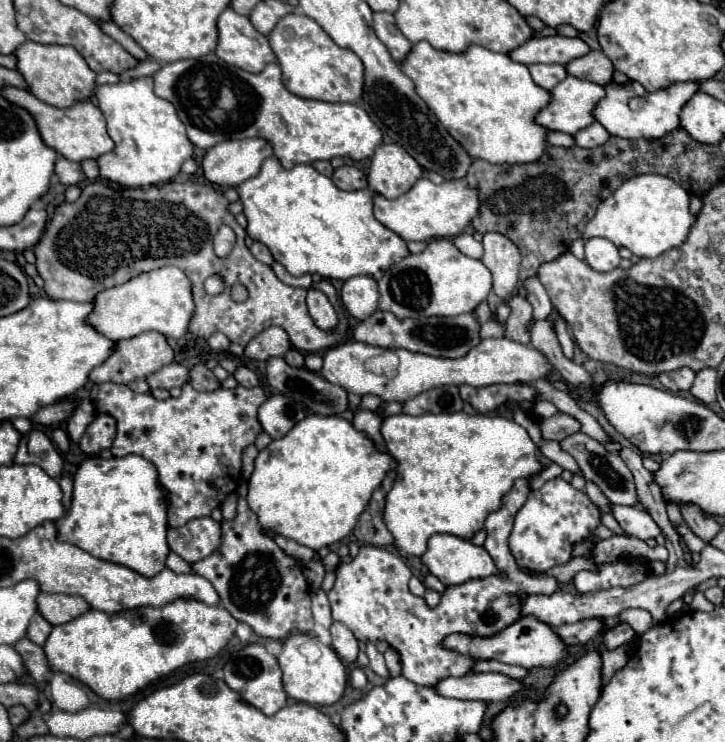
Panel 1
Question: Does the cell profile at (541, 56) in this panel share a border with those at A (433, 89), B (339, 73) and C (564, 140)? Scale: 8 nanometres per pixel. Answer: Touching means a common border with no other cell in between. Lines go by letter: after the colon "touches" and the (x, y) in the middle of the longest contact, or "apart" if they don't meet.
A: touches (516, 61)
B: apart
C: apart

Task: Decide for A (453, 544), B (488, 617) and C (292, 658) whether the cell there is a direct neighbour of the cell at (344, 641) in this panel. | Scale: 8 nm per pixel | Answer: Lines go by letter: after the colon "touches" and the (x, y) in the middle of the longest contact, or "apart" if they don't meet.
A: apart
B: touches (349, 629)
C: touches (339, 656)

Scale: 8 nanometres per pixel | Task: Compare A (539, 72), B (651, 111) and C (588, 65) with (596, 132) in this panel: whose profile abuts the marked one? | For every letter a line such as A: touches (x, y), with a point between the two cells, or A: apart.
A: apart
B: touches (604, 127)
C: apart

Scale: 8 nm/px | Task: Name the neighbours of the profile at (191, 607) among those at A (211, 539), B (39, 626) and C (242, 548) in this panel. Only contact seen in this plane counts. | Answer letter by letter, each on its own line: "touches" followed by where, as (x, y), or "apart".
A: apart
B: touches (48, 635)
C: touches (229, 612)

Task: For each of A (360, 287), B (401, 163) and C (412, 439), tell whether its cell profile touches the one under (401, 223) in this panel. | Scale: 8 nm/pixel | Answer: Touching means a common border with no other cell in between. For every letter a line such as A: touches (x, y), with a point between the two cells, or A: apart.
A: apart
B: touches (401, 194)
C: apart

